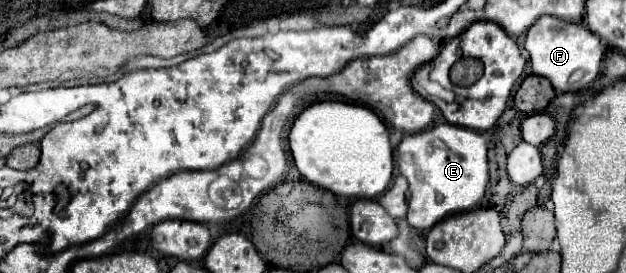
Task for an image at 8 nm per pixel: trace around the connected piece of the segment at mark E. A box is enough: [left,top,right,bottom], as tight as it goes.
[396,124,488,230]

